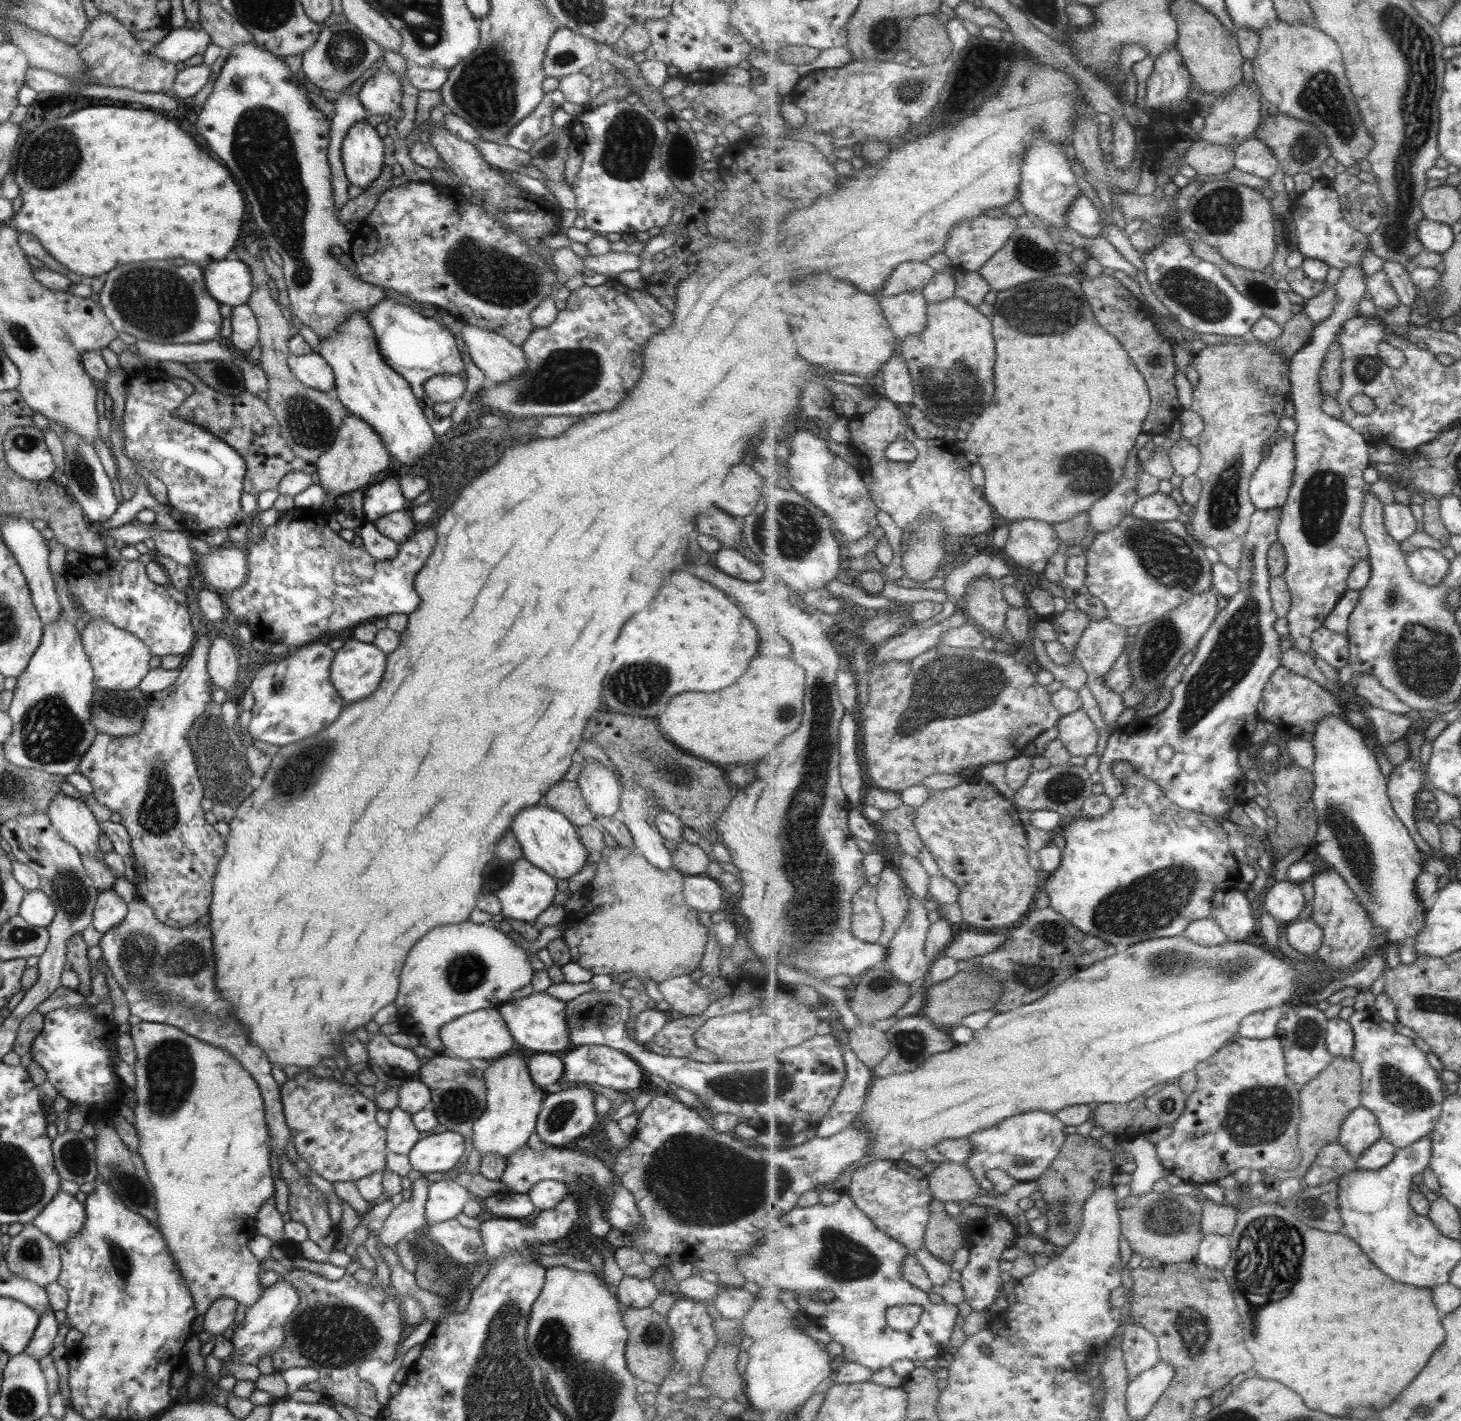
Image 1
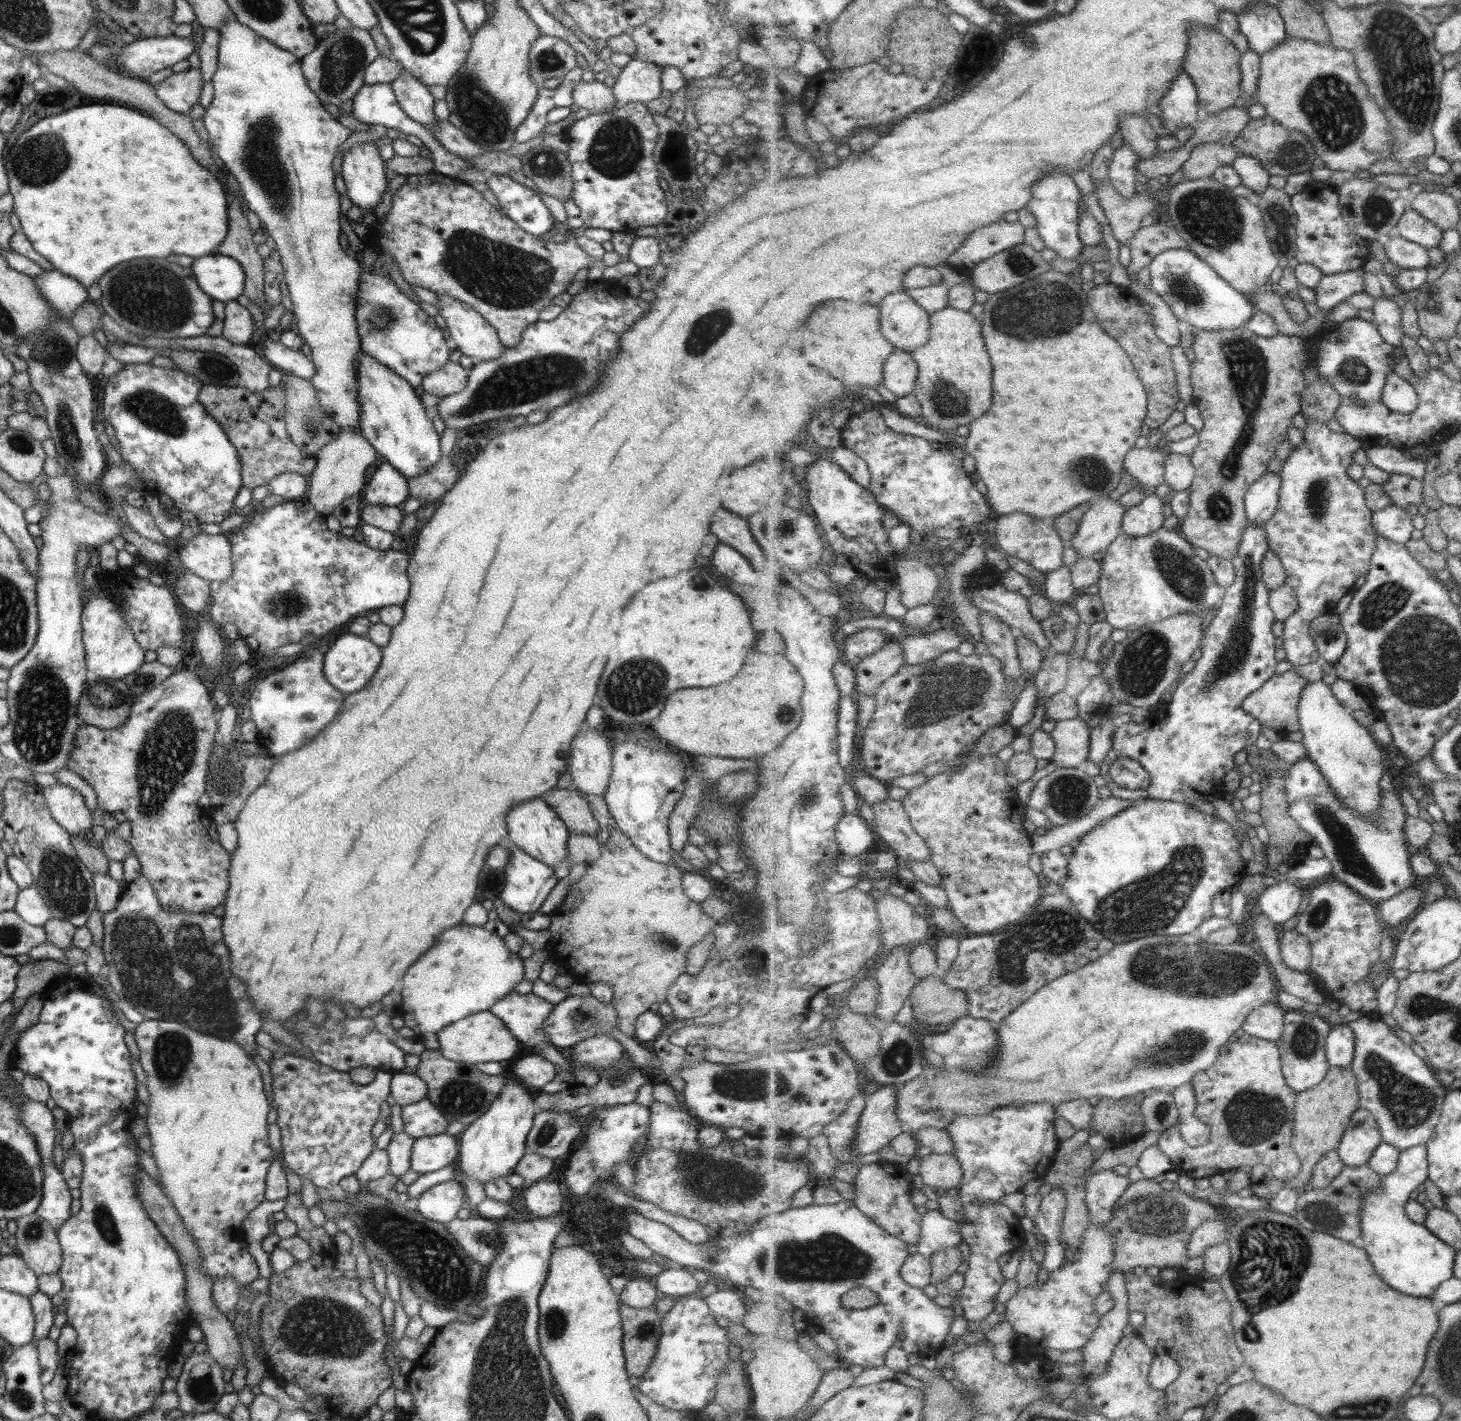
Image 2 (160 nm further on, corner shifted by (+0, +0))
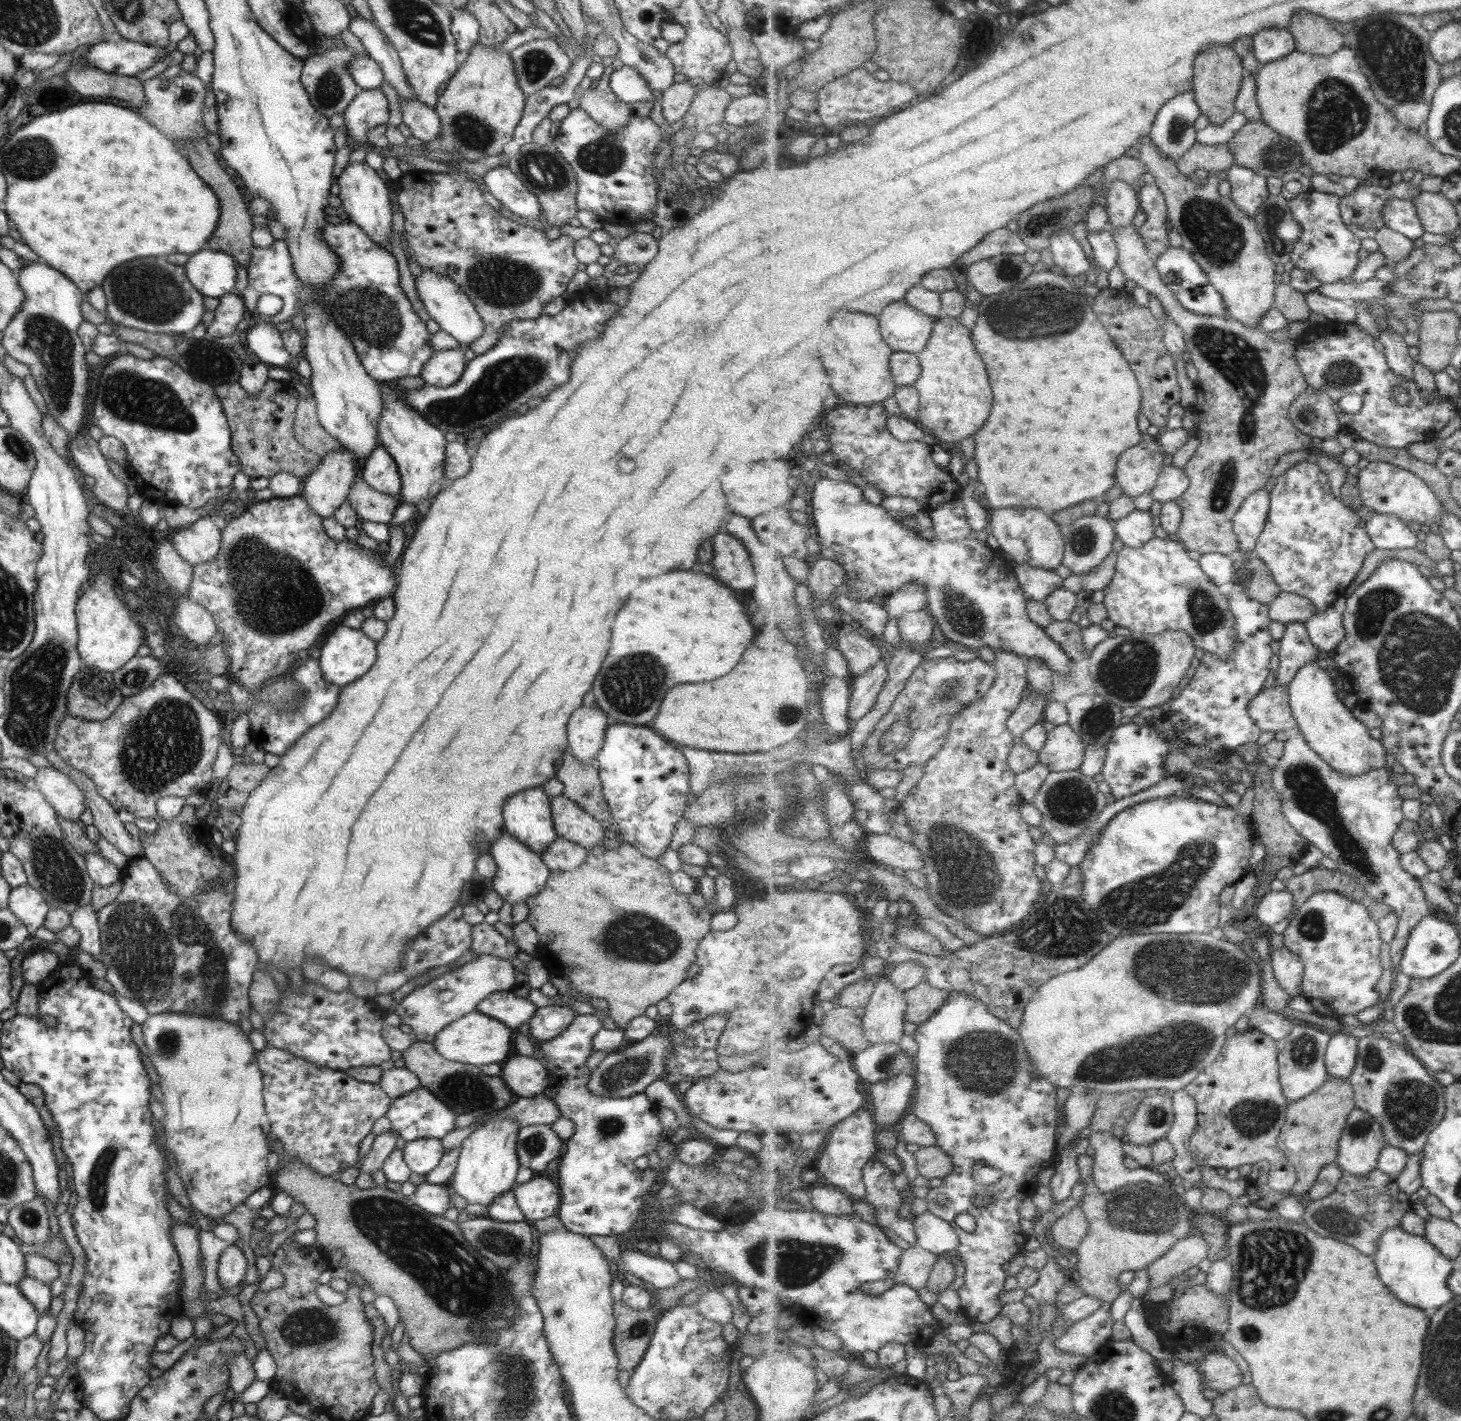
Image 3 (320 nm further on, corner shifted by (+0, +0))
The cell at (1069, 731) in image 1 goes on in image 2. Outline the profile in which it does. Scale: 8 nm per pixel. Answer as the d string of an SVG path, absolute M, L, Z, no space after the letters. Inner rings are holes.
M1081 718L1056 722L1051 737L1056 744L1056 751L1051 762L1057 768L1082 766L1090 755L1091 727Z

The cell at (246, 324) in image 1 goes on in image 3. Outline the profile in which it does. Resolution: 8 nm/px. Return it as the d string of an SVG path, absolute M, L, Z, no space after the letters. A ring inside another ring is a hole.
M234 291L224 295L218 299L219 304L213 310L213 319L206 327L207 336L213 336L213 338L229 336L234 332L237 322L243 318L246 309L239 295Z

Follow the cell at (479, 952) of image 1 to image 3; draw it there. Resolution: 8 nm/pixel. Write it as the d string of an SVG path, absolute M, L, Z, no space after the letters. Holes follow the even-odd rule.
M475 954L478 956L475 961L465 963L453 971L448 970L425 984L419 982L396 1004L393 1012L402 1024L411 1028L413 1040L431 1043L444 1026L473 1011L482 998L494 992L511 990L518 983L518 972L509 960Z

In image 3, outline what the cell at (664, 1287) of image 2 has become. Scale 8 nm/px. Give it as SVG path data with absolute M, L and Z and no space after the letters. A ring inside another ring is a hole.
M621 1249L619 1258L614 1262L616 1275L621 1279L625 1274L632 1274L646 1285L658 1288L669 1288L681 1281L671 1261L638 1250Z

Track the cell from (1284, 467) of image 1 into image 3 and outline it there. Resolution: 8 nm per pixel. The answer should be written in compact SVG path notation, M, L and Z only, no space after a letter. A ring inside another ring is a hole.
M1263 489L1252 494L1237 511L1234 531L1238 534L1240 552L1255 552L1260 534L1268 521L1271 497Z

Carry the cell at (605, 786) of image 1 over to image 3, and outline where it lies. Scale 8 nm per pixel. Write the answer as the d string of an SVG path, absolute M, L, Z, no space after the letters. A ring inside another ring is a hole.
M595 705L579 706L567 720L566 743L571 754L585 764L595 765L595 753L603 744L607 716Z

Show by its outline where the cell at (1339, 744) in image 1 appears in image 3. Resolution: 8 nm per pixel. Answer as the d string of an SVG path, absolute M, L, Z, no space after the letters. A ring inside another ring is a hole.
M1317 662L1305 664L1288 686L1293 717L1308 743L1335 770L1346 775L1360 775L1387 764L1384 743L1369 735L1369 728L1357 720L1339 700L1333 678Z

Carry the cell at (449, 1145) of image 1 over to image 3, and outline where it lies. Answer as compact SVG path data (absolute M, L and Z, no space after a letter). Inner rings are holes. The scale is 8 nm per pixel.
M421 1138L406 1142L401 1153L403 1161L411 1173L425 1176L437 1167L444 1149L441 1142L433 1138Z

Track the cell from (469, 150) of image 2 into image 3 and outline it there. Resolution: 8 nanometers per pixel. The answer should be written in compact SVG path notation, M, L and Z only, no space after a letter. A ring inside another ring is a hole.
M413 99L399 101L401 120L409 128L413 138L430 141L438 135L439 119L437 113L426 104Z

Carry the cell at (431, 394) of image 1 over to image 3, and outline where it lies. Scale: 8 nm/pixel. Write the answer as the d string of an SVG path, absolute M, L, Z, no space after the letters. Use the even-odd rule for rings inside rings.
M459 348L433 351L423 363L418 376L428 385L451 386L461 376L466 361Z

